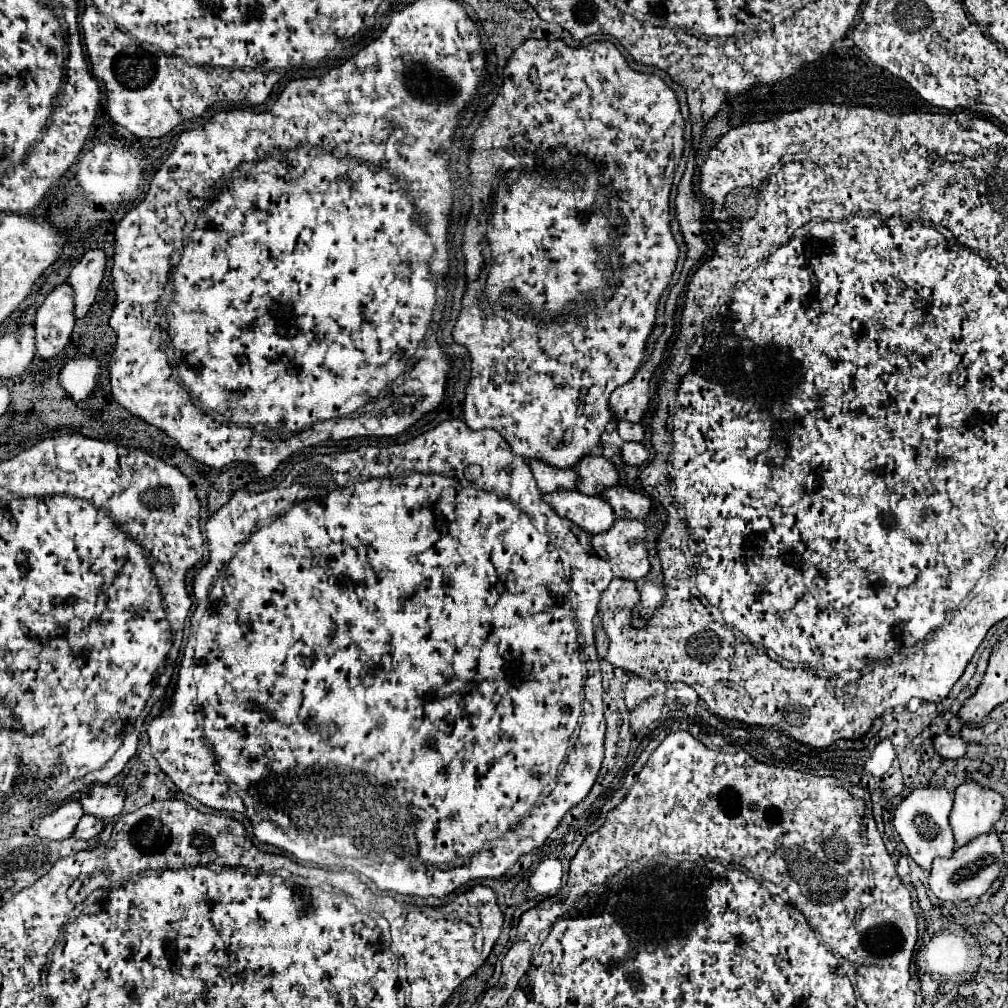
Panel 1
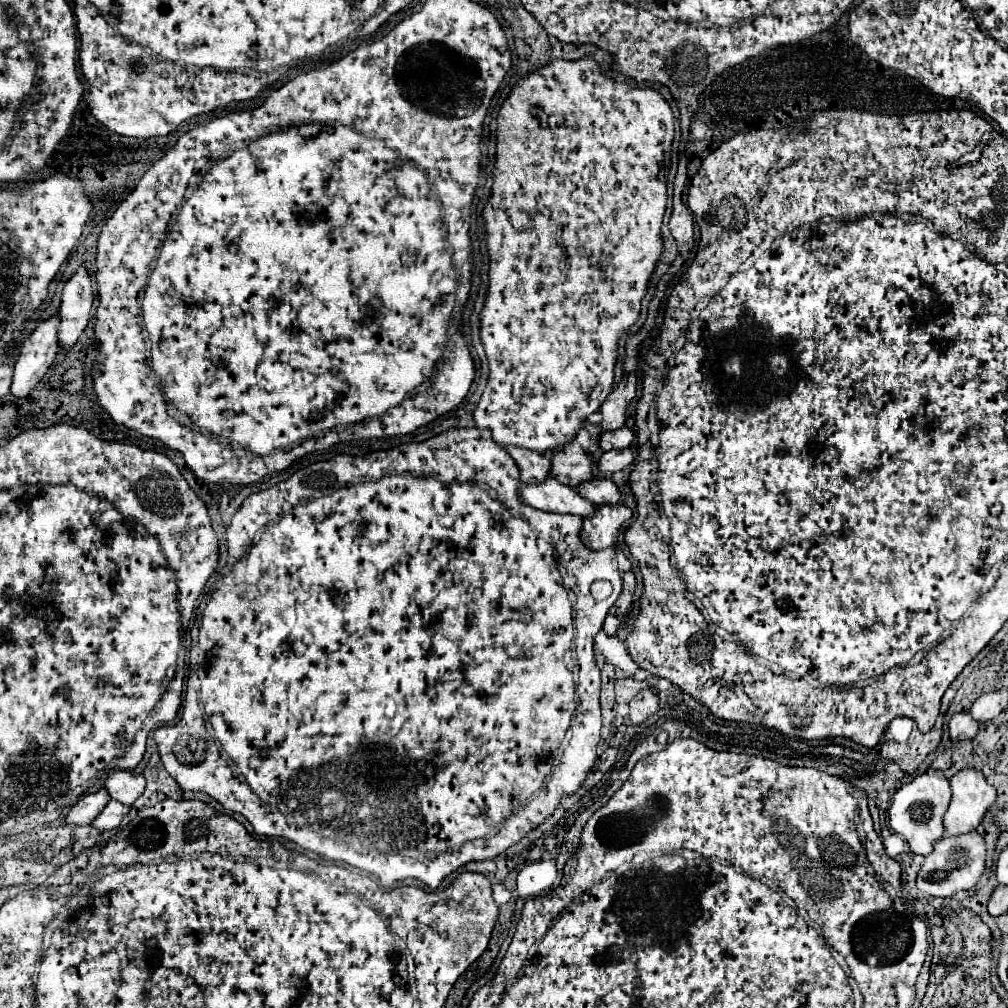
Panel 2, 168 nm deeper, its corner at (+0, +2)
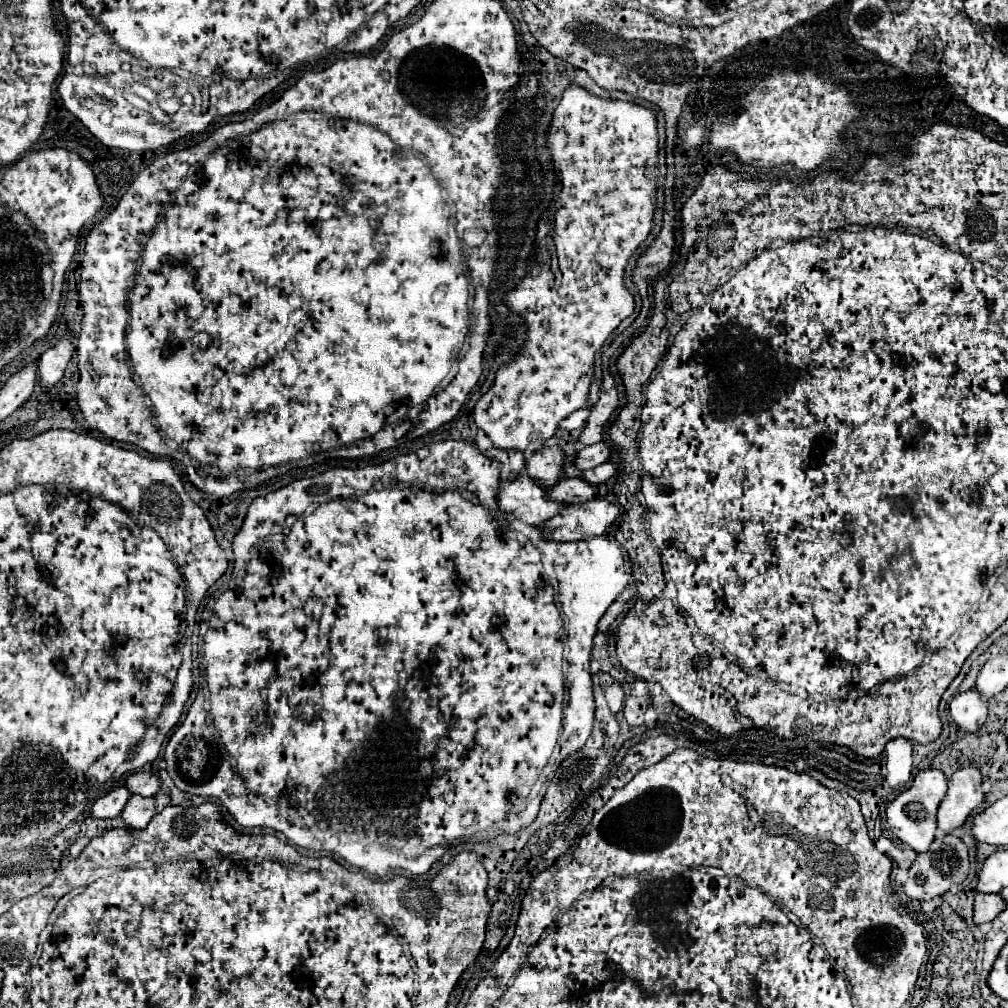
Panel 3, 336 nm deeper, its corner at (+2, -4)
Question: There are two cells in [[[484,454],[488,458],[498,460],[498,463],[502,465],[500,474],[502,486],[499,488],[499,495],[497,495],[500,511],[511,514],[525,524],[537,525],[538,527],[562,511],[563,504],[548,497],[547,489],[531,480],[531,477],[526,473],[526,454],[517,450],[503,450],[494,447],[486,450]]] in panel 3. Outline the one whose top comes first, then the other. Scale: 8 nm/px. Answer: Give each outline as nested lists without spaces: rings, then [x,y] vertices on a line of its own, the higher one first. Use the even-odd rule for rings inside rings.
[[[489,448],[484,452],[488,458],[498,460],[502,465],[500,480],[501,483],[511,483],[518,479],[522,472],[526,471],[526,454],[517,450],[503,450],[500,448]]]
[[[526,471],[511,483],[502,483],[497,502],[500,511],[538,527],[558,515],[563,508],[563,504],[548,497],[547,489],[531,480]]]

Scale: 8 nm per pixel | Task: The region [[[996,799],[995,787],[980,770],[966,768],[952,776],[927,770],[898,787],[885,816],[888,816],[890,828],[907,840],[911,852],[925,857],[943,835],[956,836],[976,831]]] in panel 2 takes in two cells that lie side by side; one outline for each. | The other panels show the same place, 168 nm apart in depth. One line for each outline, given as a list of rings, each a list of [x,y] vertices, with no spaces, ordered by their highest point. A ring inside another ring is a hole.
[[[973,768],[958,770],[949,779],[952,798],[943,816],[945,833],[956,836],[974,832],[997,799],[997,791],[988,776]]]
[[[927,770],[898,787],[891,797],[891,805],[885,816],[888,816],[890,828],[907,840],[911,852],[925,857],[933,851],[934,843],[946,835],[943,816],[951,798],[949,776],[941,771]]]

